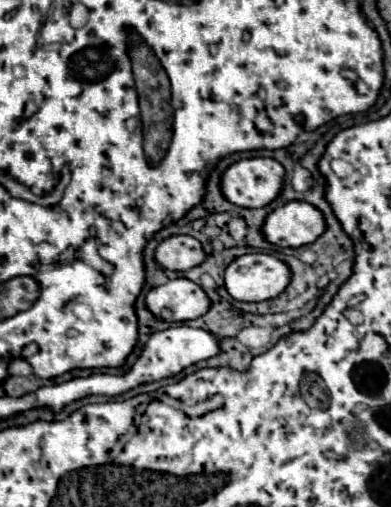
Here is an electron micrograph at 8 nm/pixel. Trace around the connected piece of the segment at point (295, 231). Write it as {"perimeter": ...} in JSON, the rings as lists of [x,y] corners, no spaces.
{"perimeter":[[[290,201],[274,209],[264,221],[264,235],[280,247],[302,247],[314,243],[326,231],[324,215],[304,201]]]}

